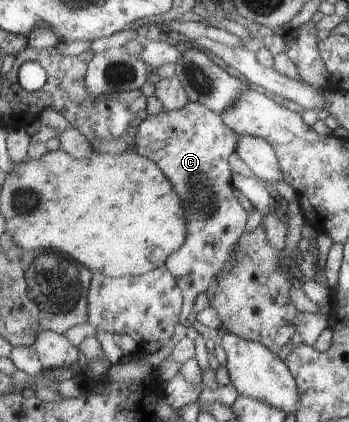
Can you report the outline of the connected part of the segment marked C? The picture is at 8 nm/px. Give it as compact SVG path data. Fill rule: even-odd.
M190 102L181 110L147 115L137 124L139 134L135 152L160 166L175 186L175 192L183 198L183 204L187 205L187 240L165 264L178 278L183 290L181 323L184 324L192 321L194 299L198 294L206 293L224 266L234 260L240 240L246 233L249 210L246 202L234 191L235 173L230 164L239 135L225 124L222 115L198 102Z

